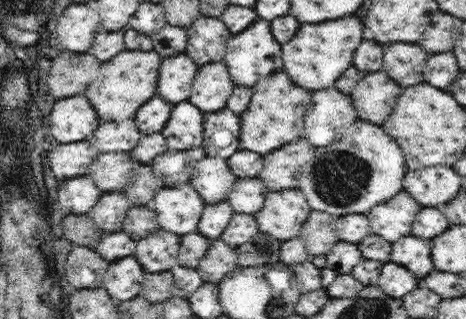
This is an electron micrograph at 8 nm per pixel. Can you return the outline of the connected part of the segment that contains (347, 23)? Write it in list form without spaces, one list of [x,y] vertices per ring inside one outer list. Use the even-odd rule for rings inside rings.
[[[358,16],[299,26],[296,36],[281,46],[283,71],[293,84],[312,92],[335,86],[336,80],[352,64],[354,52],[362,42],[362,26],[364,24]]]

